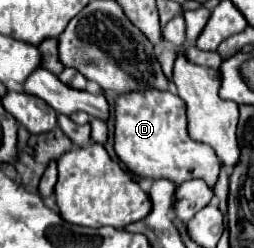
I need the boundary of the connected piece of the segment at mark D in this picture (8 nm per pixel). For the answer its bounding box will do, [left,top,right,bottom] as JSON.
[115,91,221,189]

